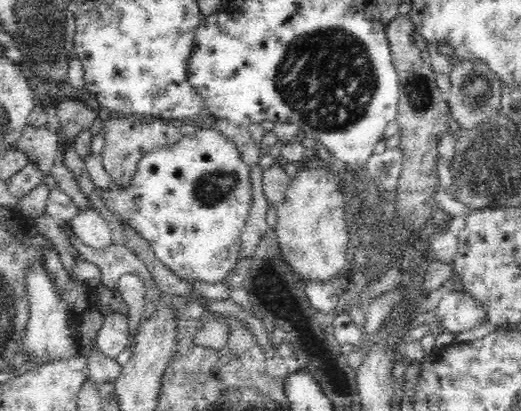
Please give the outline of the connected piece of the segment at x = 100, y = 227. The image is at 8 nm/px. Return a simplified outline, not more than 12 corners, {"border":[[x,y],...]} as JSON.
{"border":[[90,205],[70,221],[73,233],[90,247],[112,245],[103,215]]}

